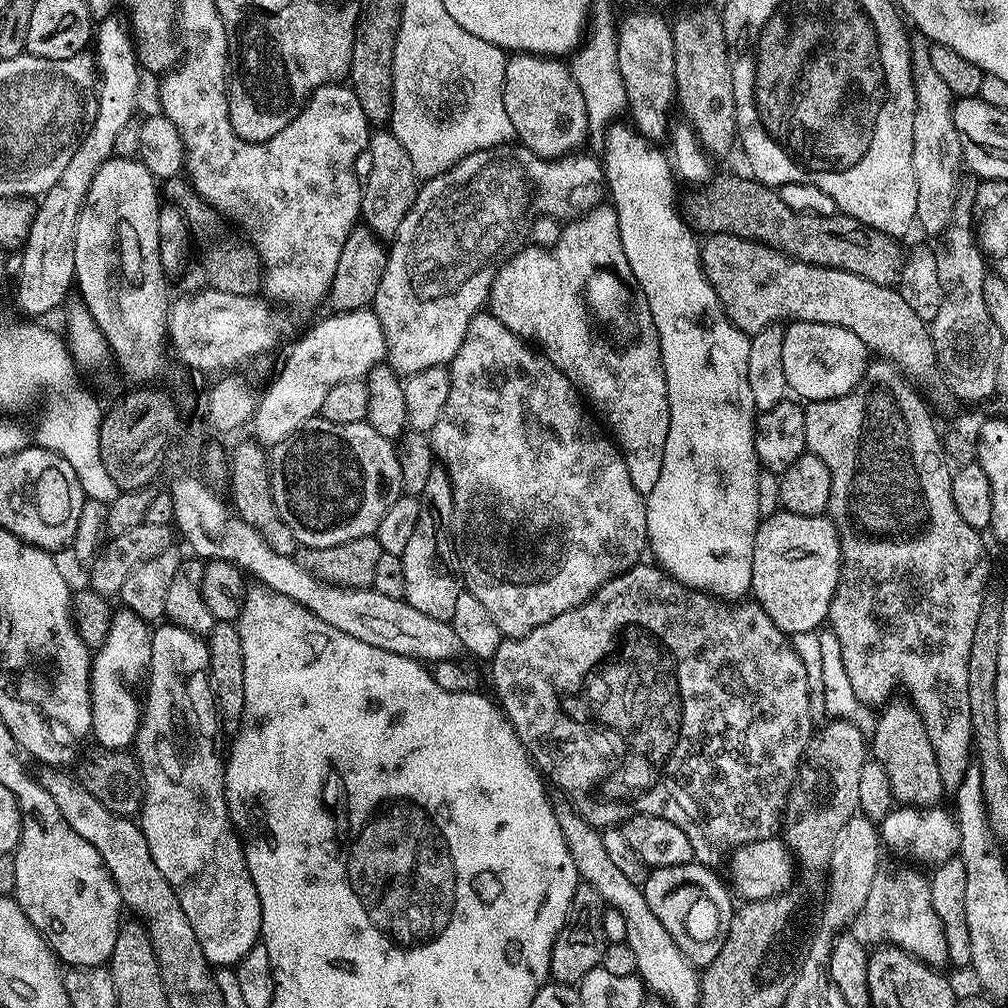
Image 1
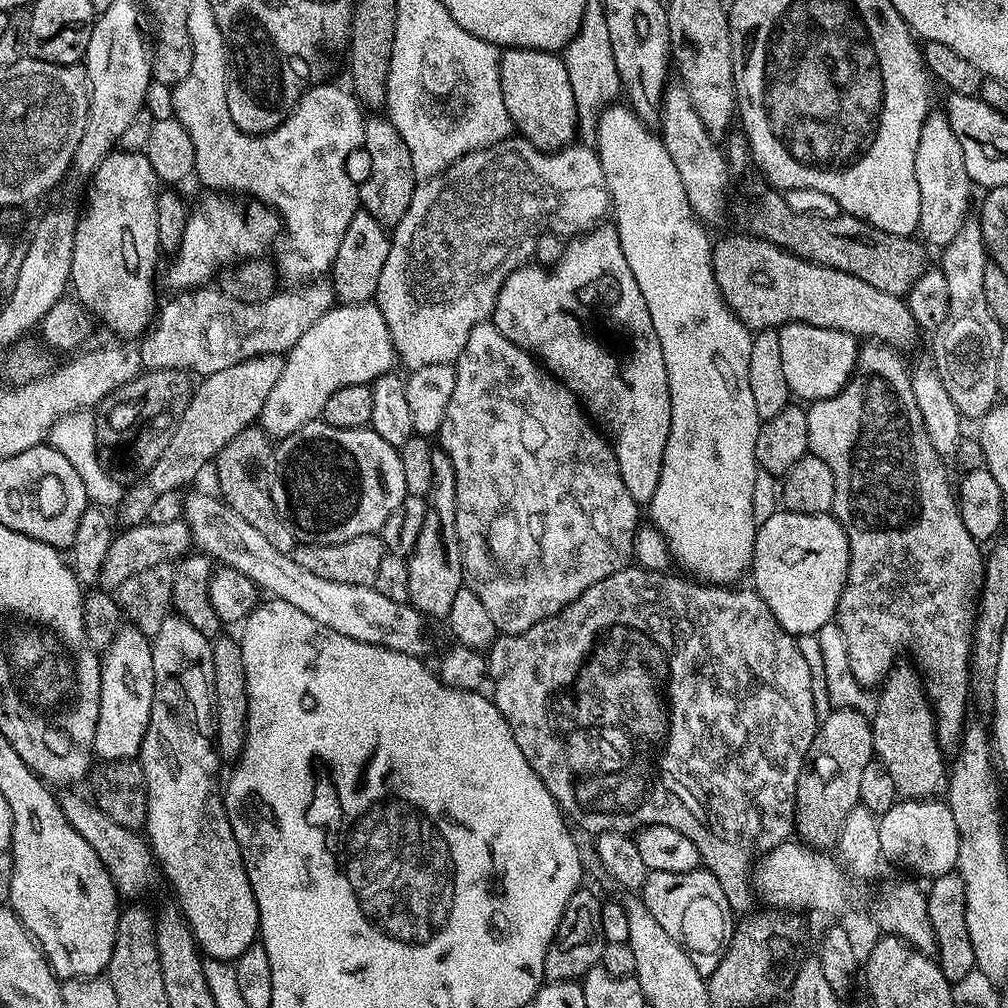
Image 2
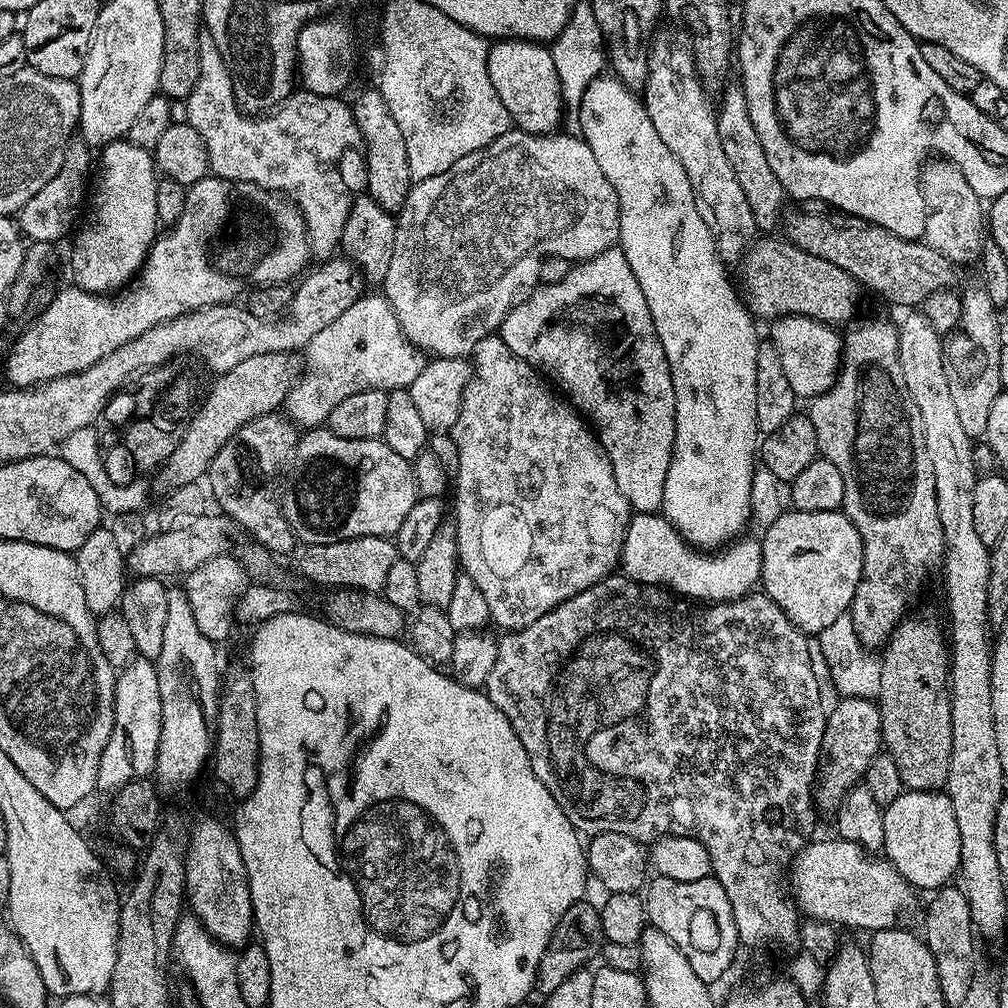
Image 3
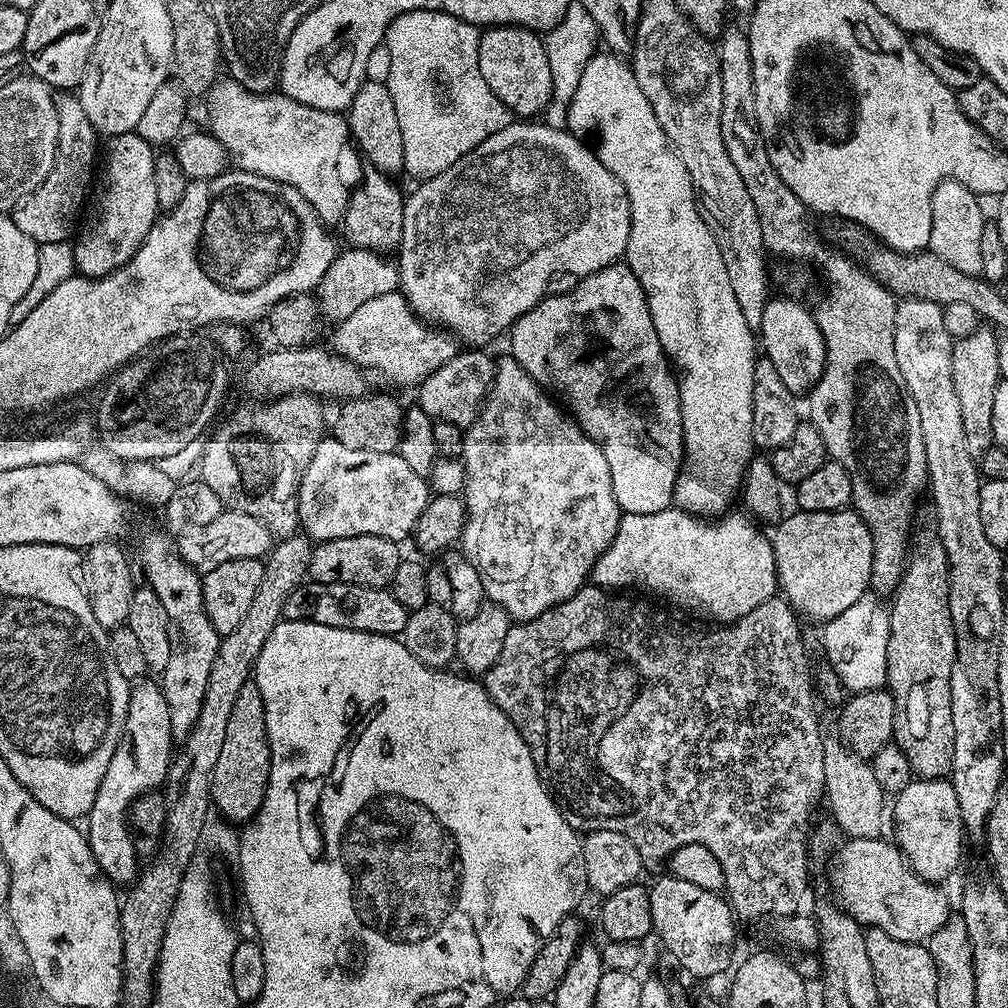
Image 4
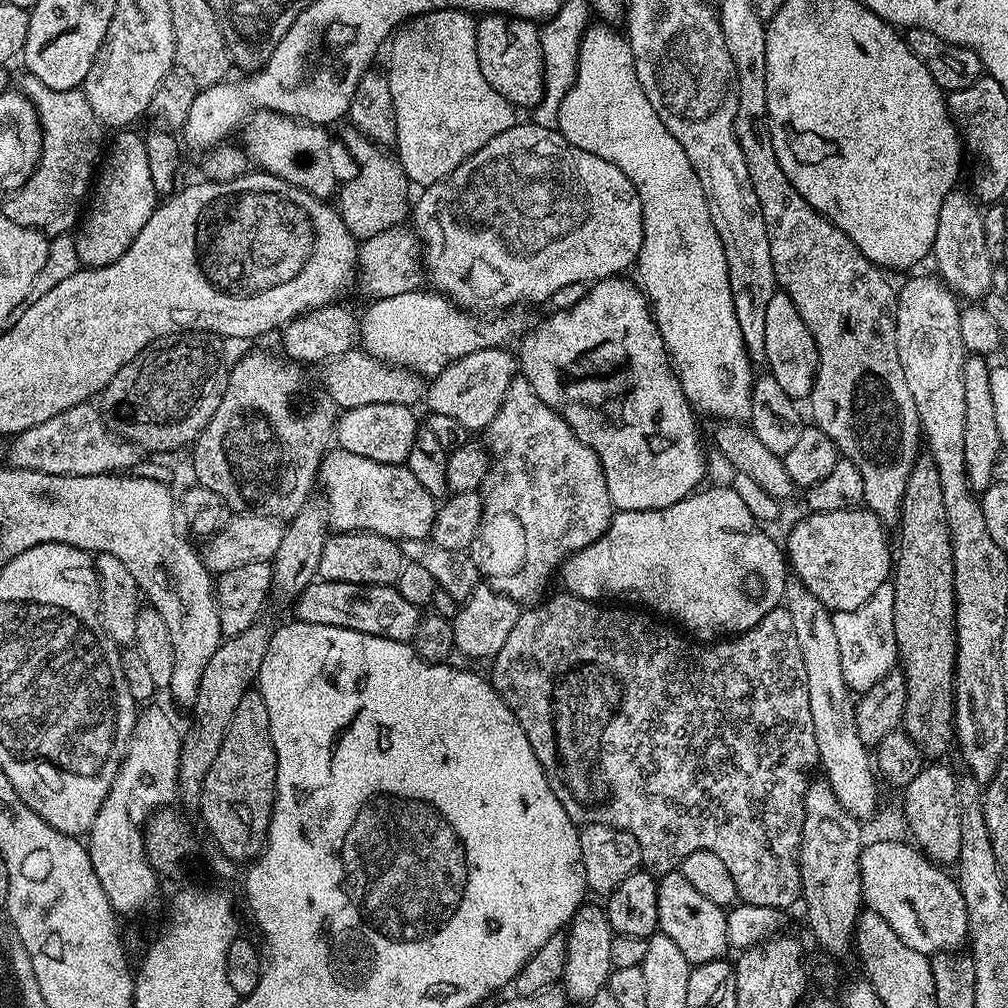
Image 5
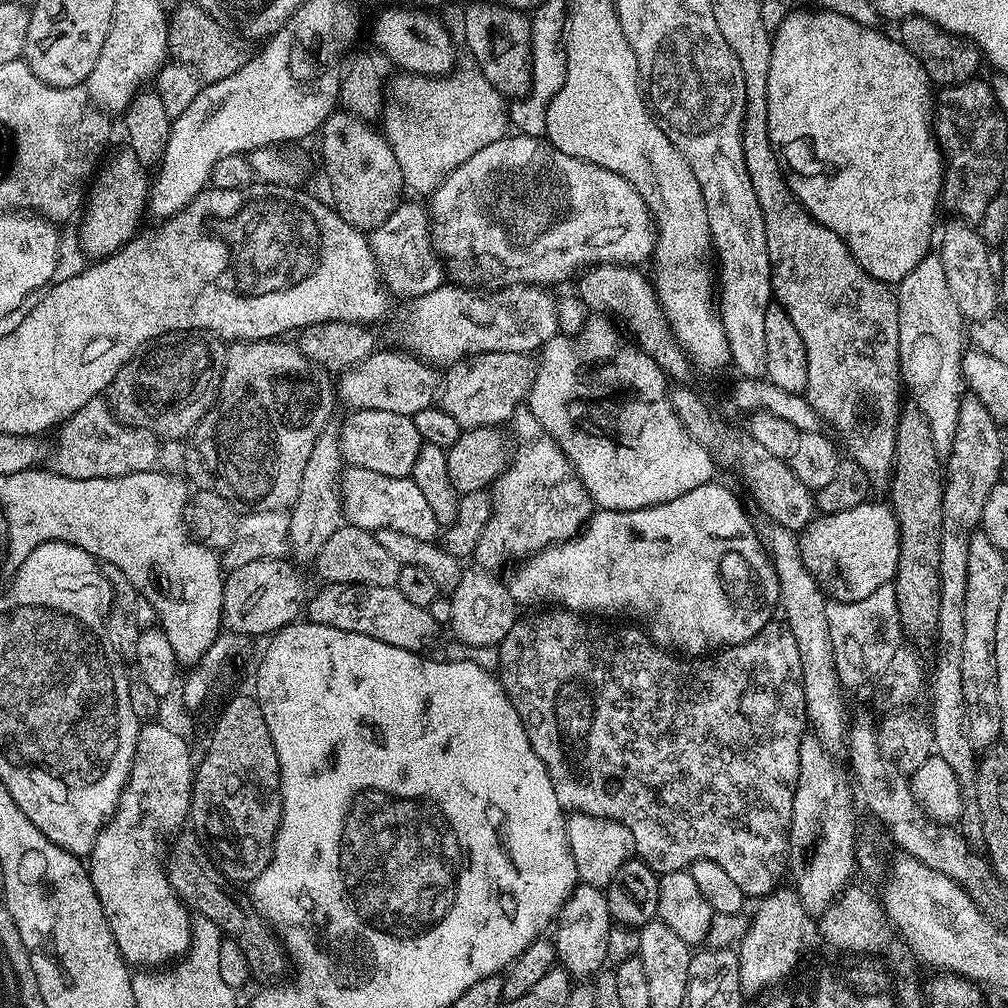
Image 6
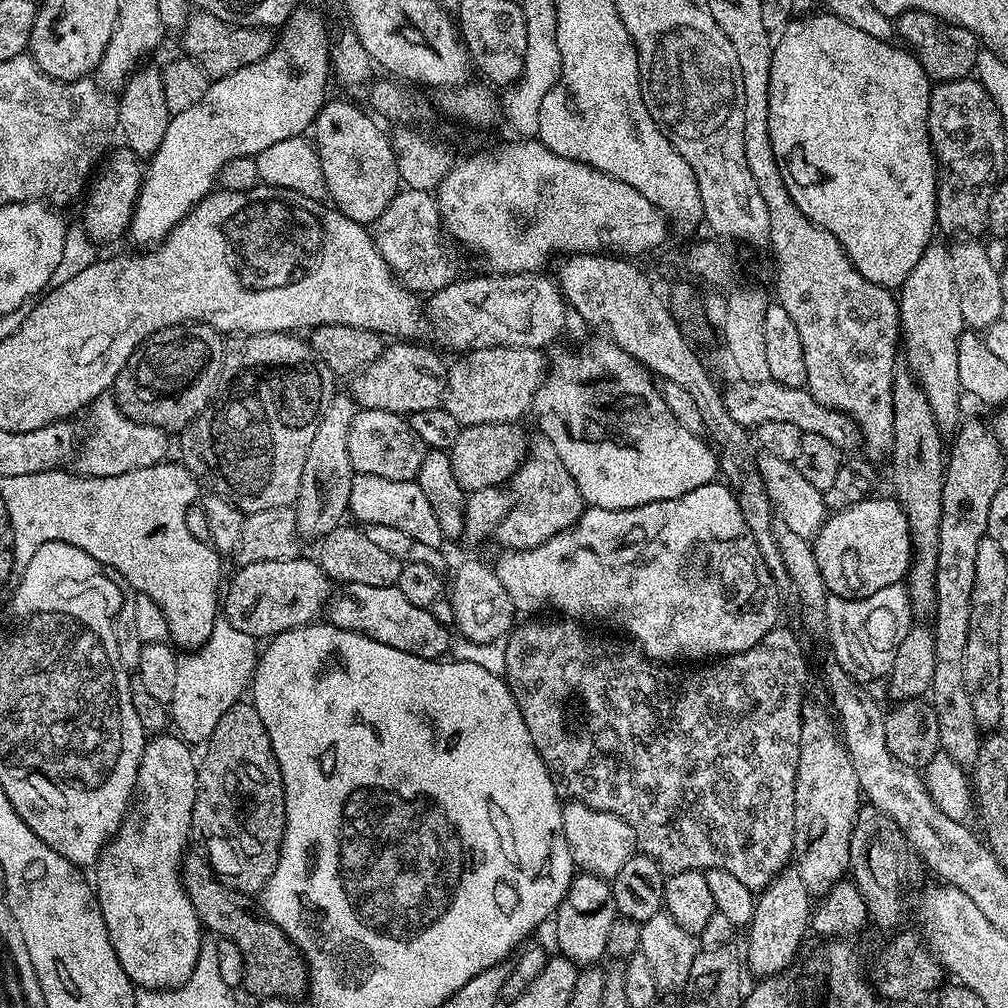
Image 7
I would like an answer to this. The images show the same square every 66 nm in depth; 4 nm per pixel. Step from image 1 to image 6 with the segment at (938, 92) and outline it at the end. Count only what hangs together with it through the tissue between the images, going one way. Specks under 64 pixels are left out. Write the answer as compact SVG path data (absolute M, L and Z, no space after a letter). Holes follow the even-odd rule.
M956 218L953 224L948 224L944 228L944 233L938 236L938 255L942 262L942 270L946 270L946 282L950 285L950 294L954 294L954 302L958 302L958 310L969 321L982 320L986 316L993 315L997 311L998 305L998 278L990 274L990 266L986 262L990 251L989 245L984 243L979 231L971 223L963 219Z

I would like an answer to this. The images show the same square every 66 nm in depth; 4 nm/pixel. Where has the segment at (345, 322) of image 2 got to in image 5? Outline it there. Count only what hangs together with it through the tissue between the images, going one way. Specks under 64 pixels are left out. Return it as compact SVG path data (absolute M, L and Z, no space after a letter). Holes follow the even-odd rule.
M417 290L406 294L394 294L394 298L372 300L369 308L359 317L359 343L371 356L411 368L419 376L437 376L446 366L466 354L474 354L483 348L503 348L511 340L523 337L529 327L520 310L504 310L492 314L489 320L479 324L471 311L458 308L447 296L435 290Z

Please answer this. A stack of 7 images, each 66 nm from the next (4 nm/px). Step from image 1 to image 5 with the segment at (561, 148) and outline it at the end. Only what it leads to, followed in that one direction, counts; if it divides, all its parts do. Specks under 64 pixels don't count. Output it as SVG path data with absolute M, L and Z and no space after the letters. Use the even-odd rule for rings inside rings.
M484 14L476 22L476 49L482 78L517 109L531 110L544 93L544 63L540 49L540 28L517 16Z

